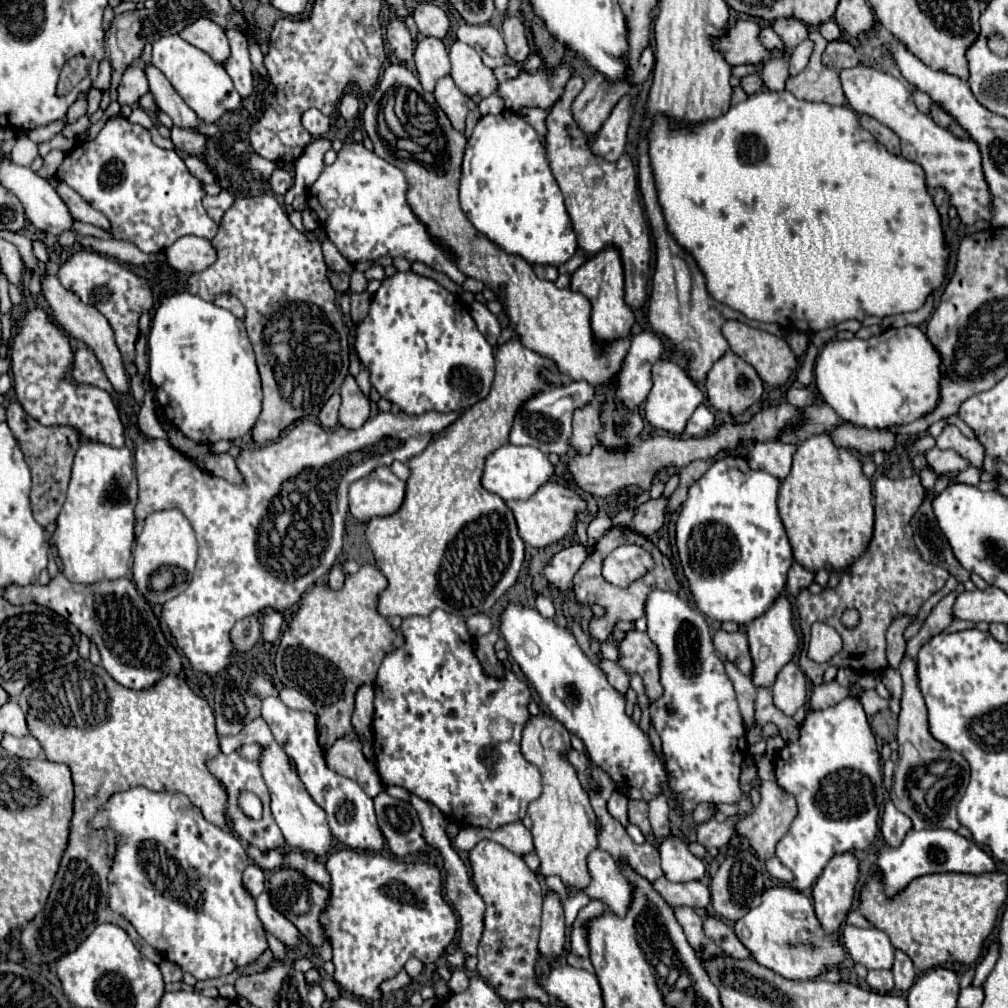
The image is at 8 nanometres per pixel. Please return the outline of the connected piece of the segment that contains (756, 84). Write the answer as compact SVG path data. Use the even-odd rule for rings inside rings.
M758 73L746 75L746 77L742 79L742 89L744 89L748 95L762 91L762 87L764 87L764 83L762 83L762 79L760 79L760 75L758 75Z

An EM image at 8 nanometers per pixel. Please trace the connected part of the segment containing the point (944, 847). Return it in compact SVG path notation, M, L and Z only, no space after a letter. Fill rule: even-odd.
M910 829L898 847L884 845L878 851L876 869L878 869L882 885L884 885L884 895L894 897L896 893L904 891L904 887L916 877L930 875L930 873L948 873L948 871L980 875L980 873L994 871L994 861L982 849L978 849L974 845L974 841L960 837L956 831L950 831L950 829L916 831L916 829Z

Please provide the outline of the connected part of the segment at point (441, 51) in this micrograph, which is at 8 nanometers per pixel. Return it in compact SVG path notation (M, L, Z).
M434 37L418 39L414 49L414 63L424 91L430 91L430 93L434 91L436 81L450 73L448 49L440 39L434 39Z

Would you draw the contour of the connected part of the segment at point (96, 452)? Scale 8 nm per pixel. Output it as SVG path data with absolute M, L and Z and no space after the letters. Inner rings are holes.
M82 441L76 451L66 503L58 515L58 529L52 535L64 563L64 575L72 583L92 585L102 579L120 579L130 571L130 555L134 543L134 507L138 503L134 455L128 447L110 447L98 441Z

